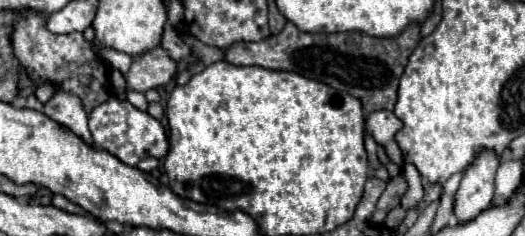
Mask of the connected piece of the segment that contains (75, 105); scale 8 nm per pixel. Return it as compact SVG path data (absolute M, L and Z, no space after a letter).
M56 91L42 109L44 115L58 121L60 125L68 127L72 133L82 137L90 143L90 129L88 129L88 113L82 107L82 101L68 91Z

